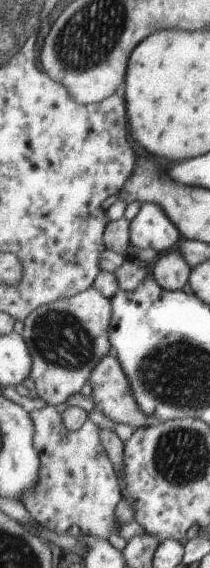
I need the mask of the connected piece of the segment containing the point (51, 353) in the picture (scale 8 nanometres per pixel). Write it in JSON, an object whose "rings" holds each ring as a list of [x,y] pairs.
{"rings":[[[91,286],[89,289],[54,301],[53,303],[39,306],[29,314],[24,321],[23,339],[26,341],[27,349],[30,350],[33,367],[31,367],[31,379],[35,383],[38,397],[47,404],[56,406],[65,402],[71,395],[79,394],[81,387],[89,381],[91,371],[95,365],[112,353],[109,341],[109,329],[111,325],[111,300],[101,295],[97,289]]]}

